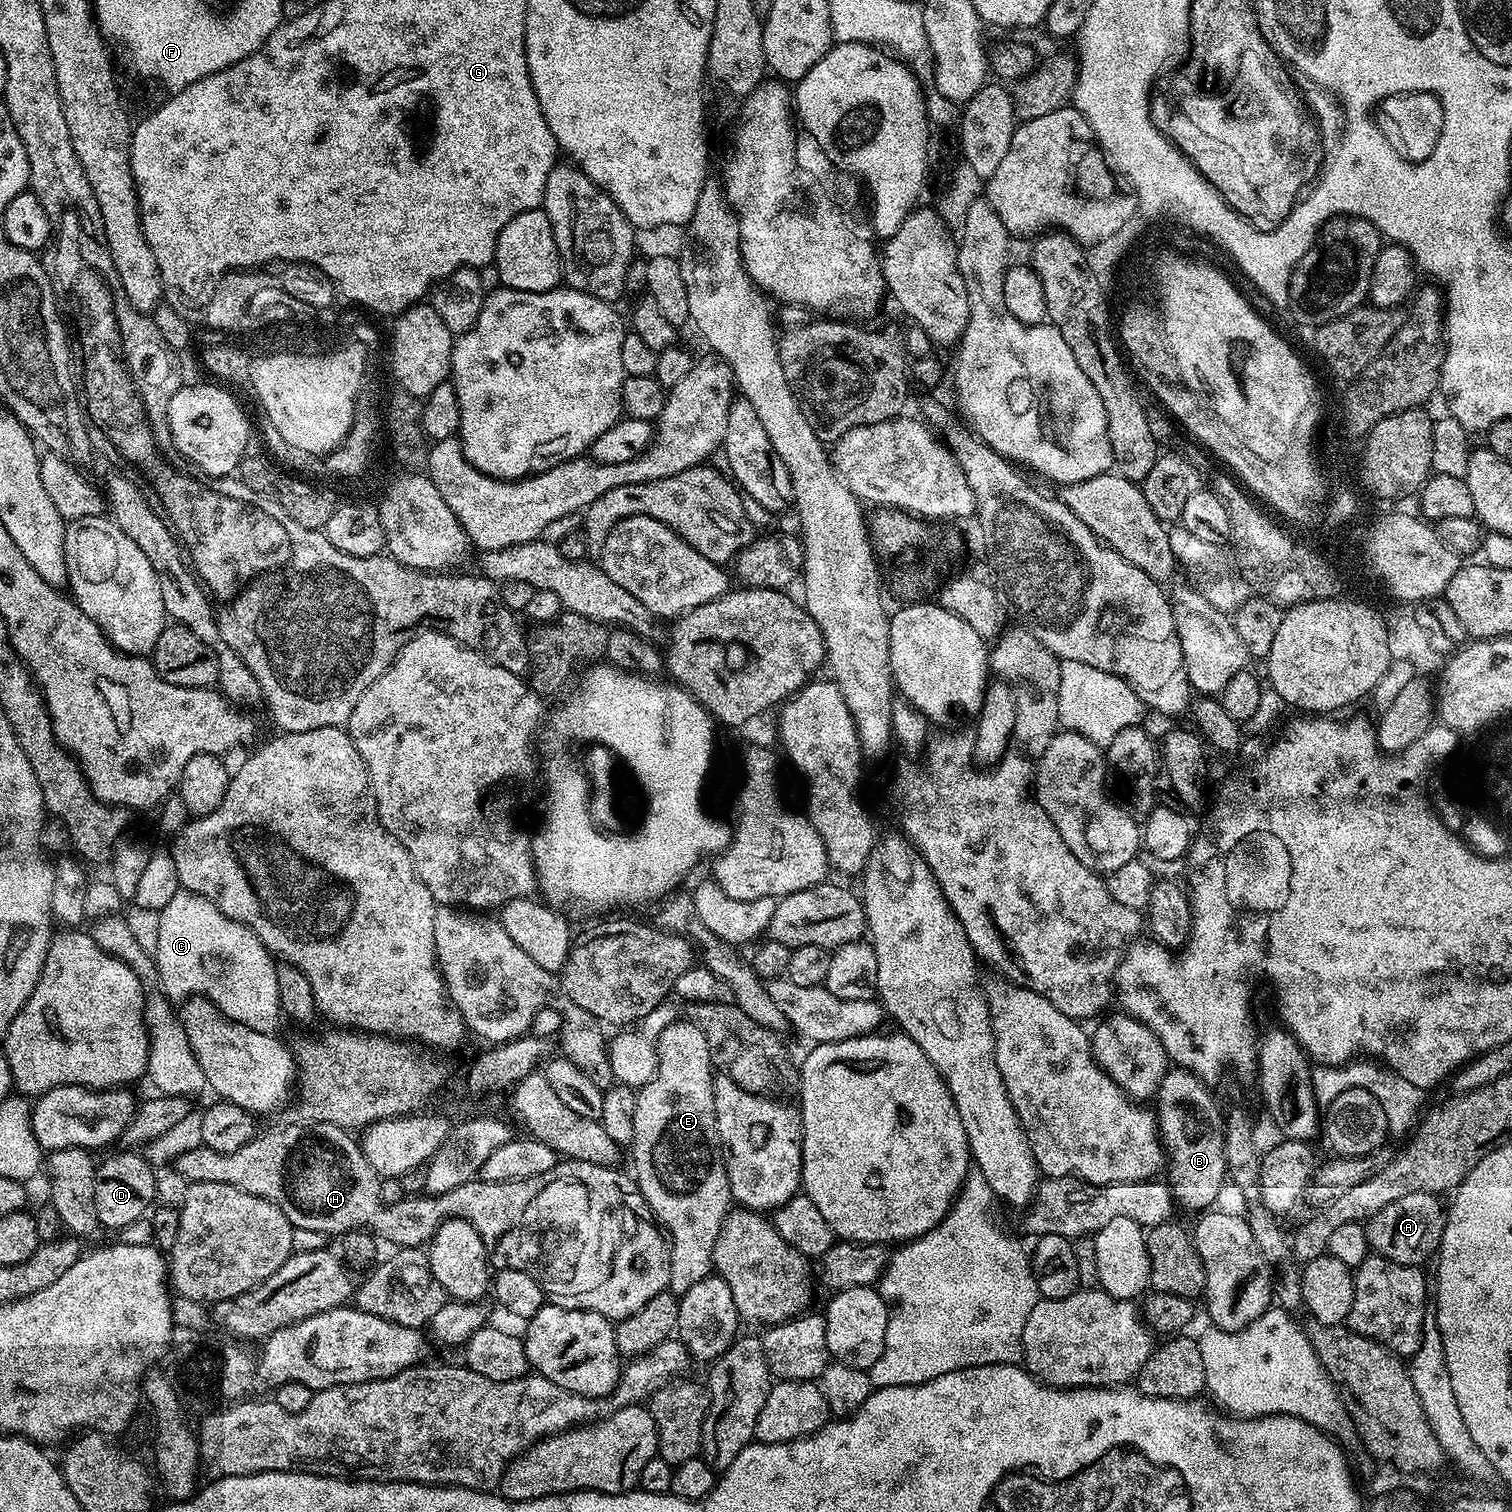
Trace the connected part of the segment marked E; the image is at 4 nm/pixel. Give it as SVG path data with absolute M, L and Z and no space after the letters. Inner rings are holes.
M677 1018L660 1031L654 1043L657 1072L648 1084L636 1092L634 1134L630 1149L636 1159L634 1179L648 1204L648 1212L662 1225L667 1239L668 1236L672 1239L672 1253L667 1257L670 1262L669 1285L673 1289L683 1290L713 1275L714 1242L718 1242L718 1230L734 1201L724 1165L724 1153L720 1151L720 1139L716 1133L714 1063L706 1034L702 1034L699 1026L691 1020Z

